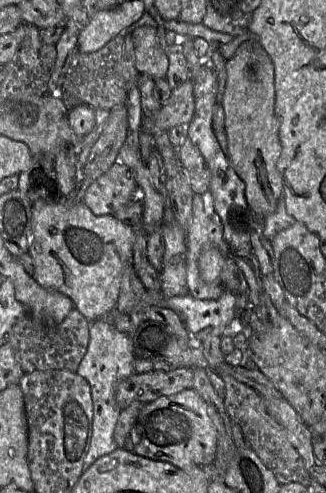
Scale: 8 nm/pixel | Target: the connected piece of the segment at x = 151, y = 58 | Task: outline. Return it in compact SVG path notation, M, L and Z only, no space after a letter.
M141 26L136 28L131 36L135 49L136 69L153 79L166 79L169 60L161 45L157 28Z

